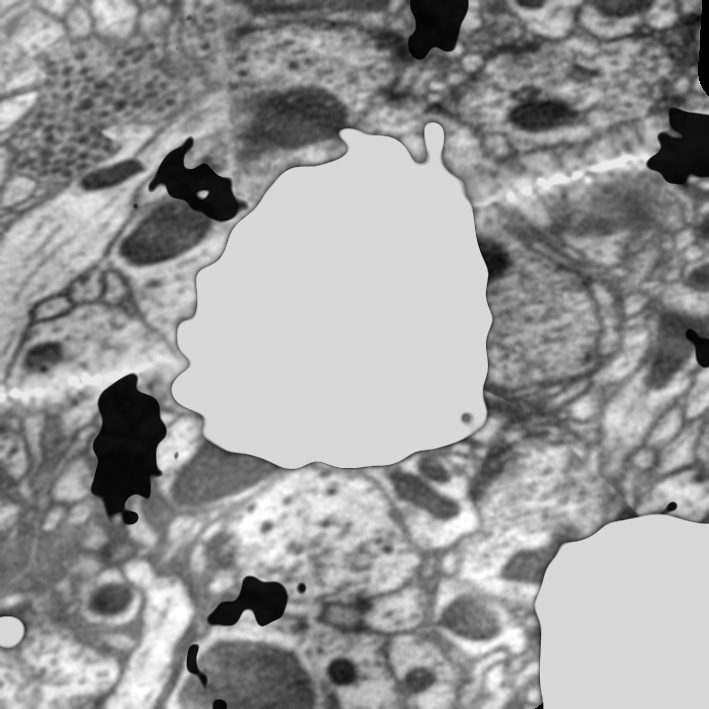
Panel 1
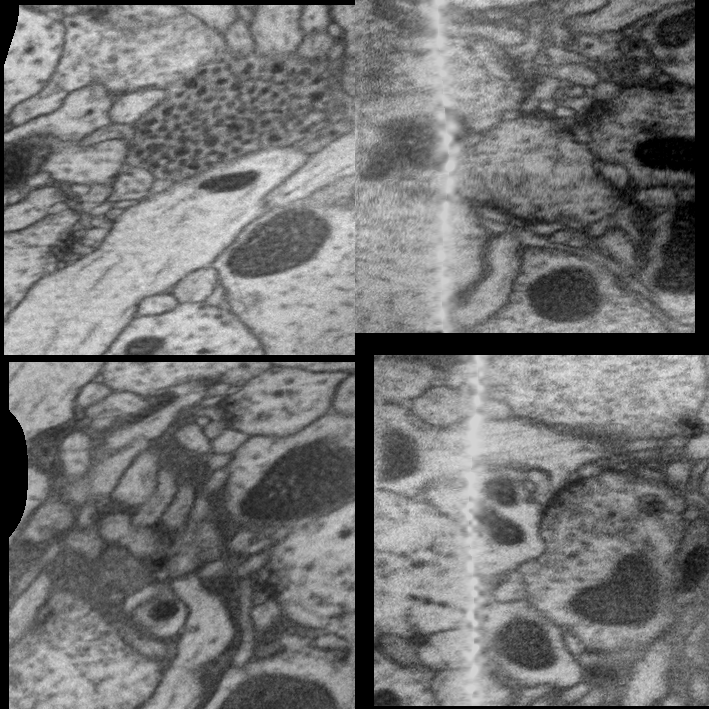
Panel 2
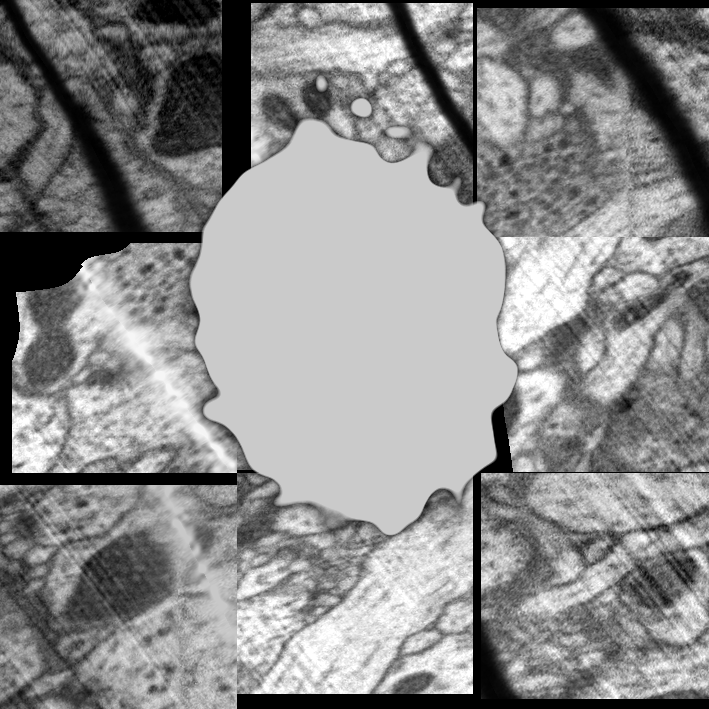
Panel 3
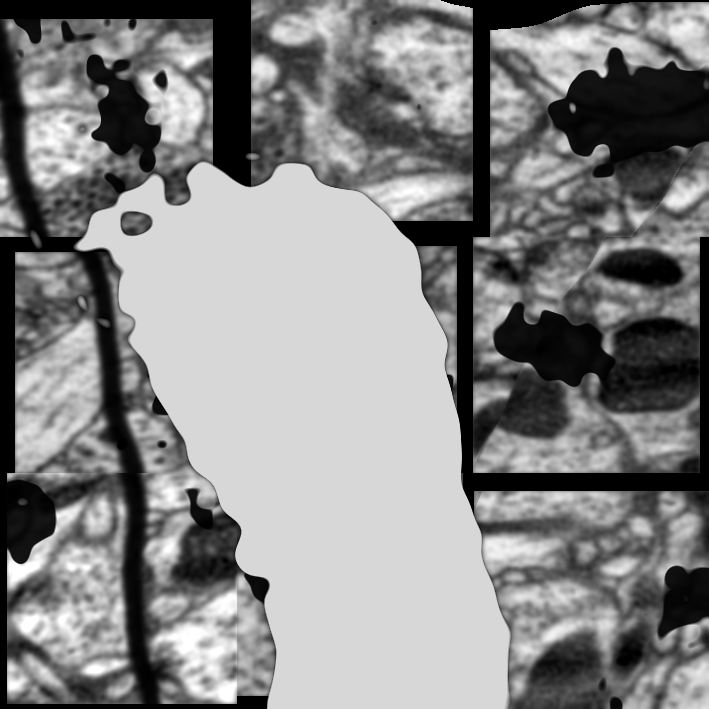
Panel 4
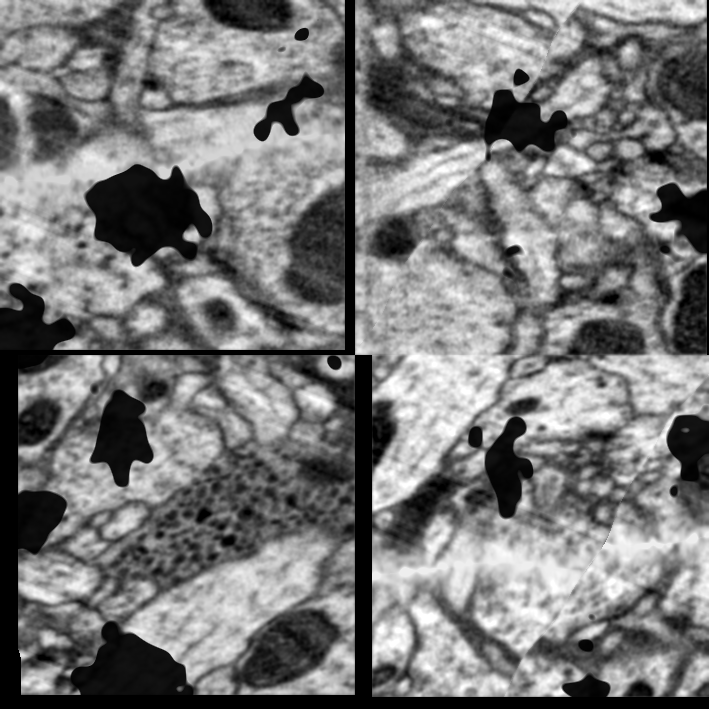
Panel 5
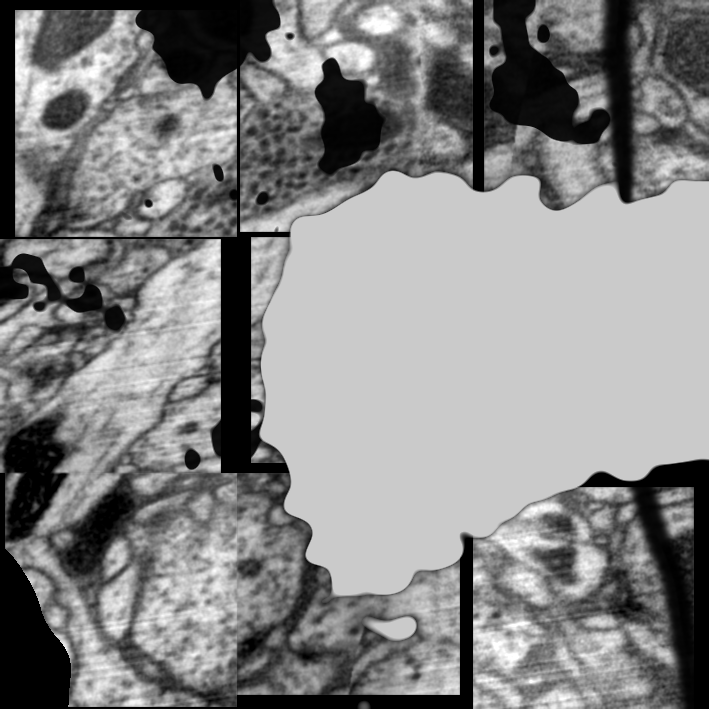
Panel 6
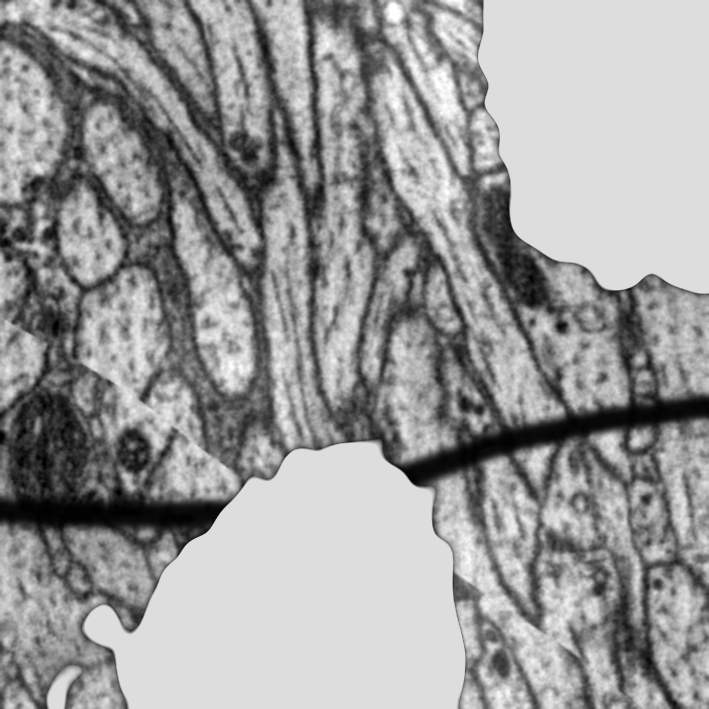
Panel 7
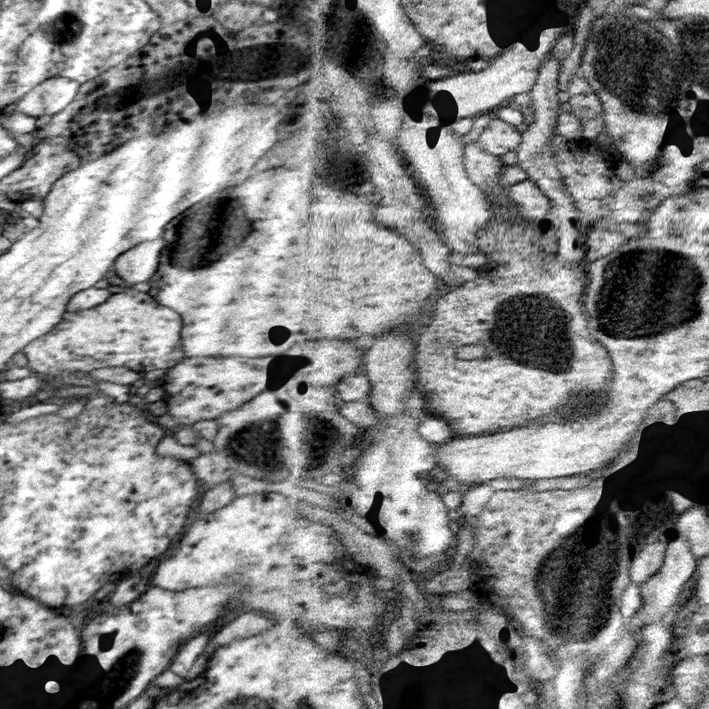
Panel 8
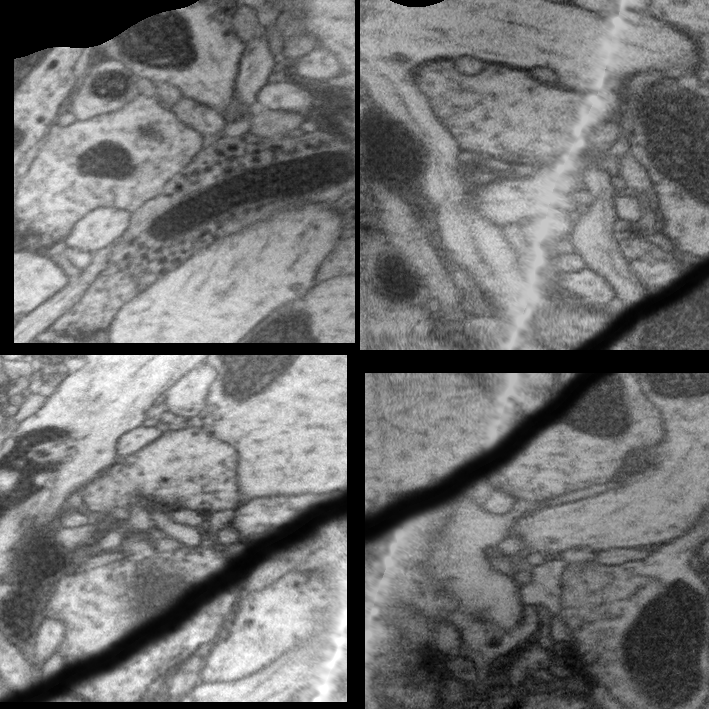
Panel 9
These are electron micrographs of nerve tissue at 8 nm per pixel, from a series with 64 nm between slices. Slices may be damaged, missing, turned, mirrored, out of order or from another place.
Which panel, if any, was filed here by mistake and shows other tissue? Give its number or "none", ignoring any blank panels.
7

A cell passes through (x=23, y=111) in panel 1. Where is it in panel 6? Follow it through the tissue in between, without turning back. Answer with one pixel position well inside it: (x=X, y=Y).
(x=160, y=201)

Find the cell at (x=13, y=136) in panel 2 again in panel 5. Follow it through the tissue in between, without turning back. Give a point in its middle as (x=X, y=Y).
(x=85, y=544)

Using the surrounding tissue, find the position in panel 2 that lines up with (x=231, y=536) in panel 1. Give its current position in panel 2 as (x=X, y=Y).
(x=286, y=565)

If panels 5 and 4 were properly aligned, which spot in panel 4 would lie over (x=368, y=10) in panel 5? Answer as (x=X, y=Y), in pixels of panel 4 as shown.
(x=344, y=24)

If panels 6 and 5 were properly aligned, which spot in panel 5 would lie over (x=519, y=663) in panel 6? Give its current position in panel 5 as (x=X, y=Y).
(x=132, y=305)

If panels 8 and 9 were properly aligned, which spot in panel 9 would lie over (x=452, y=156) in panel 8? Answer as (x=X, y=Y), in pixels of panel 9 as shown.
(x=504, y=265)

